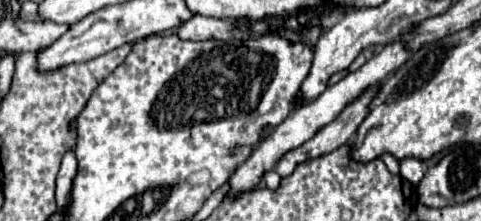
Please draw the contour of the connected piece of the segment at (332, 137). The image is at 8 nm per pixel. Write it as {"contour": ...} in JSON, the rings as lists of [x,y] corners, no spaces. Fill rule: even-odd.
{"contour":[[[370,86],[370,90],[364,90],[354,102],[350,102],[350,106],[346,106],[334,122],[322,126],[322,130],[318,130],[318,134],[314,134],[314,138],[310,138],[302,146],[286,152],[280,158],[280,168],[276,168],[280,172],[280,176],[292,174],[292,170],[298,164],[302,164],[304,160],[316,158],[320,154],[328,154],[328,152],[336,150],[338,146],[346,144],[348,140],[352,140],[358,126],[362,124],[362,118],[366,118],[370,98],[374,98],[376,92],[378,92],[378,86]]]}

